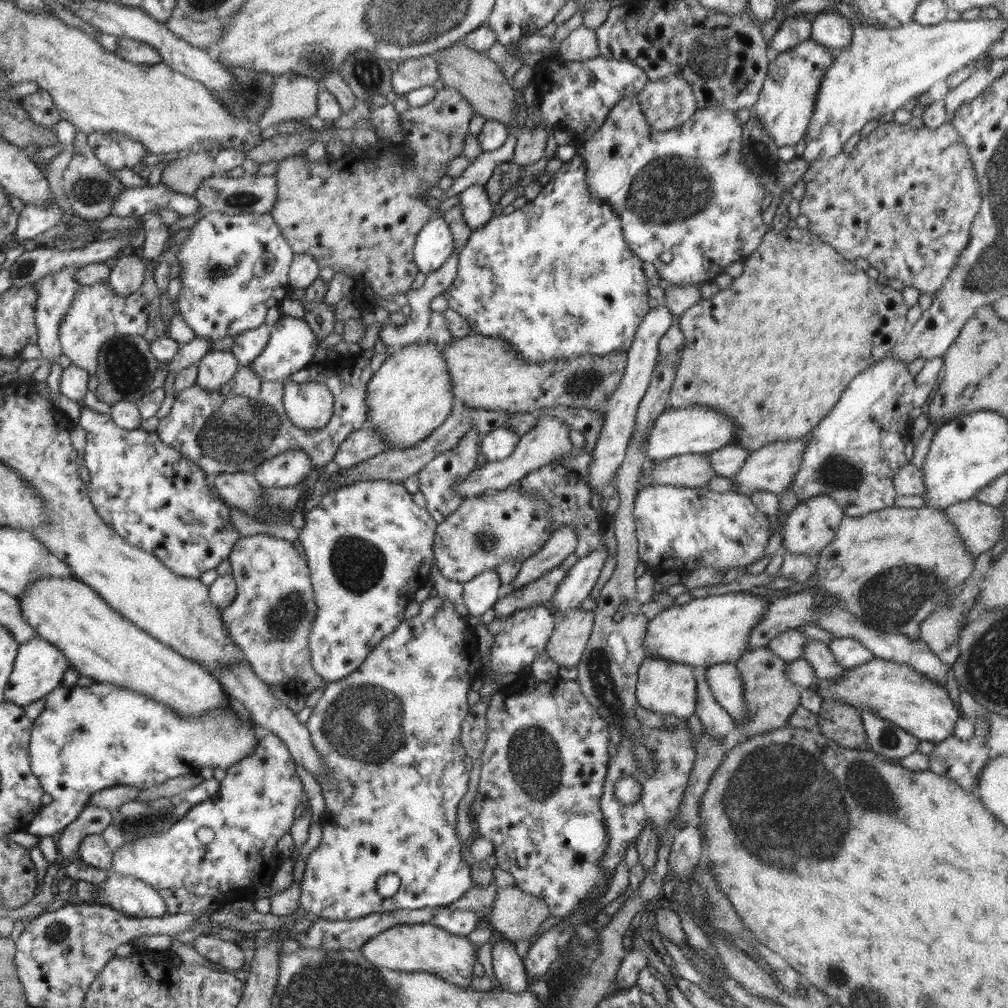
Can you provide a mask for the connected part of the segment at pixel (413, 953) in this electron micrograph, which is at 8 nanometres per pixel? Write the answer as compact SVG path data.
M403 924L381 931L361 946L362 954L374 966L398 971L426 971L462 989L471 987L478 947L467 936L458 936L437 926Z

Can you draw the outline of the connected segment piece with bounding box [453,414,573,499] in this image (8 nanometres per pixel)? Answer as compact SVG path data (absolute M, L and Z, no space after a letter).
M538 414L537 425L519 437L516 448L508 458L498 462L488 461L481 469L470 471L463 481L456 483L453 490L456 490L462 499L469 499L479 497L482 495L482 492L500 491L510 488L529 472L539 469L541 466L547 465L552 461L556 462L558 456L562 456L562 454L570 456L571 448L573 447L569 437L570 429L572 428L553 416Z

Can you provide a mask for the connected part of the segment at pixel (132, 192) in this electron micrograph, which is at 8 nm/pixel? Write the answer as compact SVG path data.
M160 182L156 186L148 184L143 188L125 187L116 197L110 214L136 219L161 208L172 208L181 217L194 216L202 206L193 196L172 192Z

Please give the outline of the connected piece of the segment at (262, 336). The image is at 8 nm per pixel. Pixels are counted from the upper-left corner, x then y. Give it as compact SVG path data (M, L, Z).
M266 324L244 330L234 336L230 352L237 358L240 367L249 366L251 362L265 349L271 327Z

